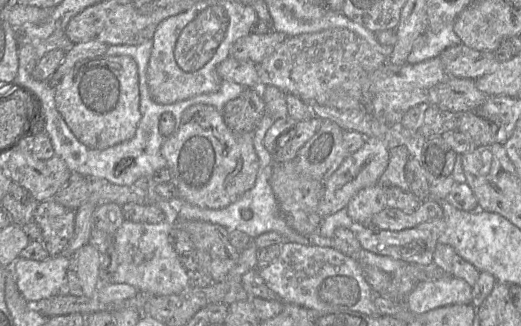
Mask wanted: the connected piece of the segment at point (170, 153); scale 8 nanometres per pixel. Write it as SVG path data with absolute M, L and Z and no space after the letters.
M205 104L193 105L183 112L179 130L167 137L161 147L161 154L167 161L172 182L178 188L179 199L205 209L222 209L237 201L254 186L260 169L254 149L254 132L232 132L225 124L222 112Z

